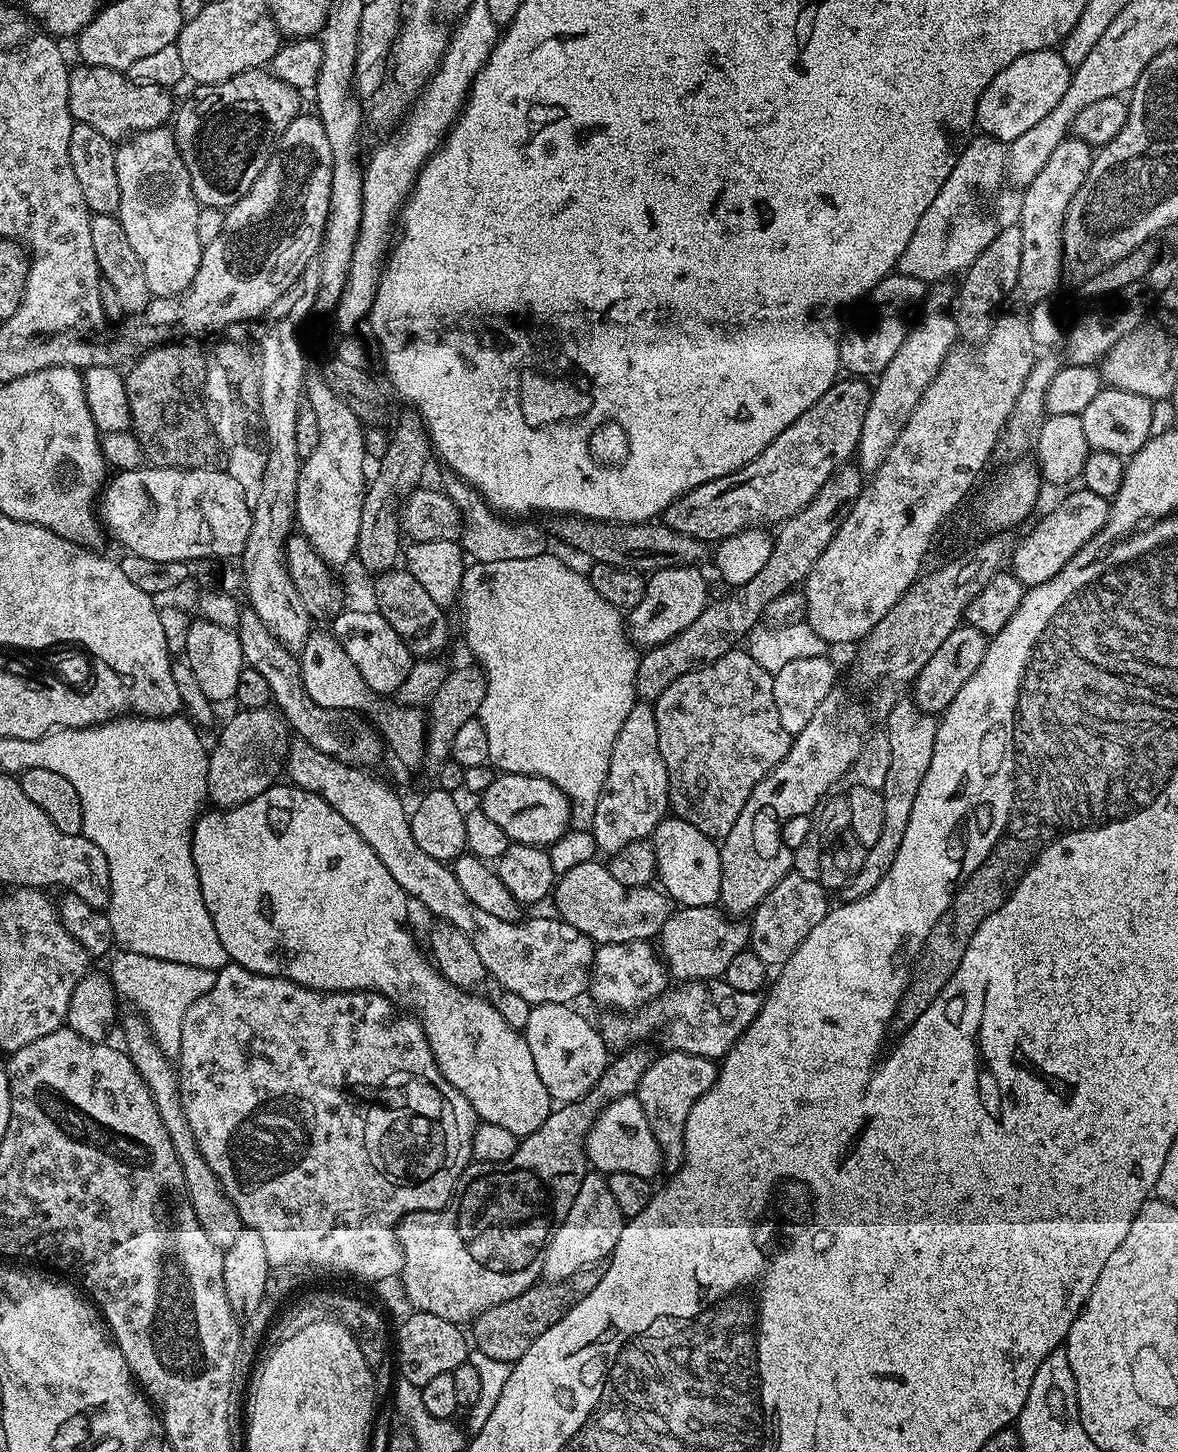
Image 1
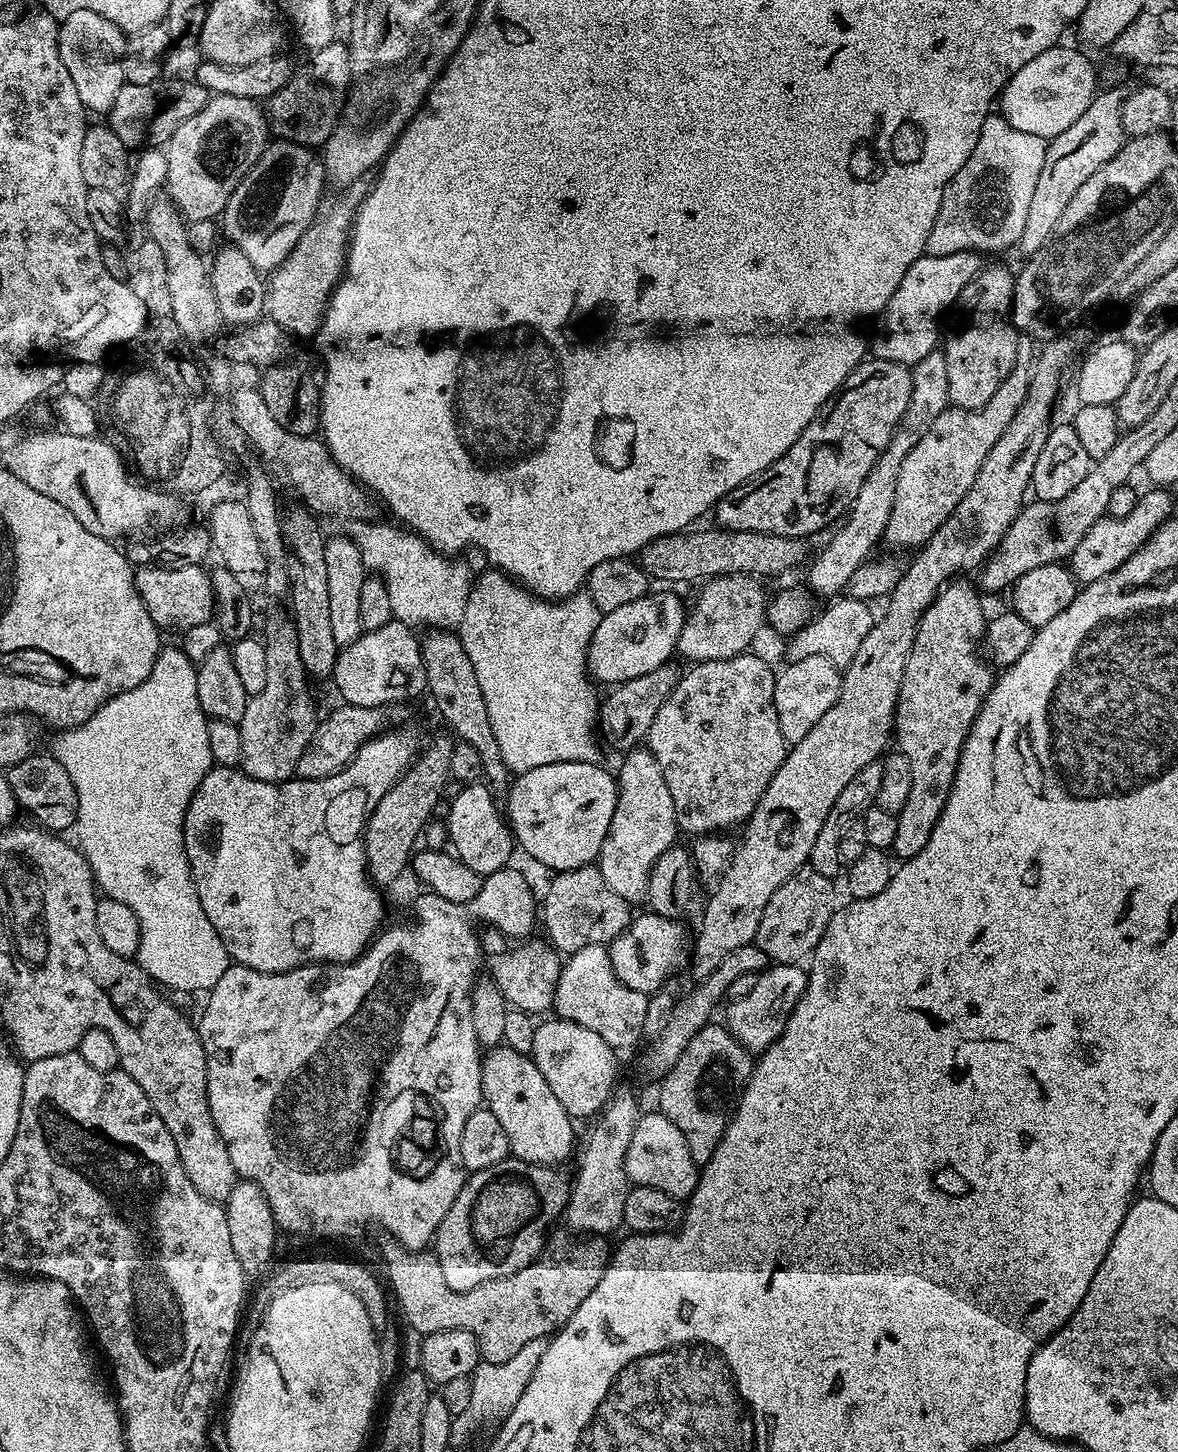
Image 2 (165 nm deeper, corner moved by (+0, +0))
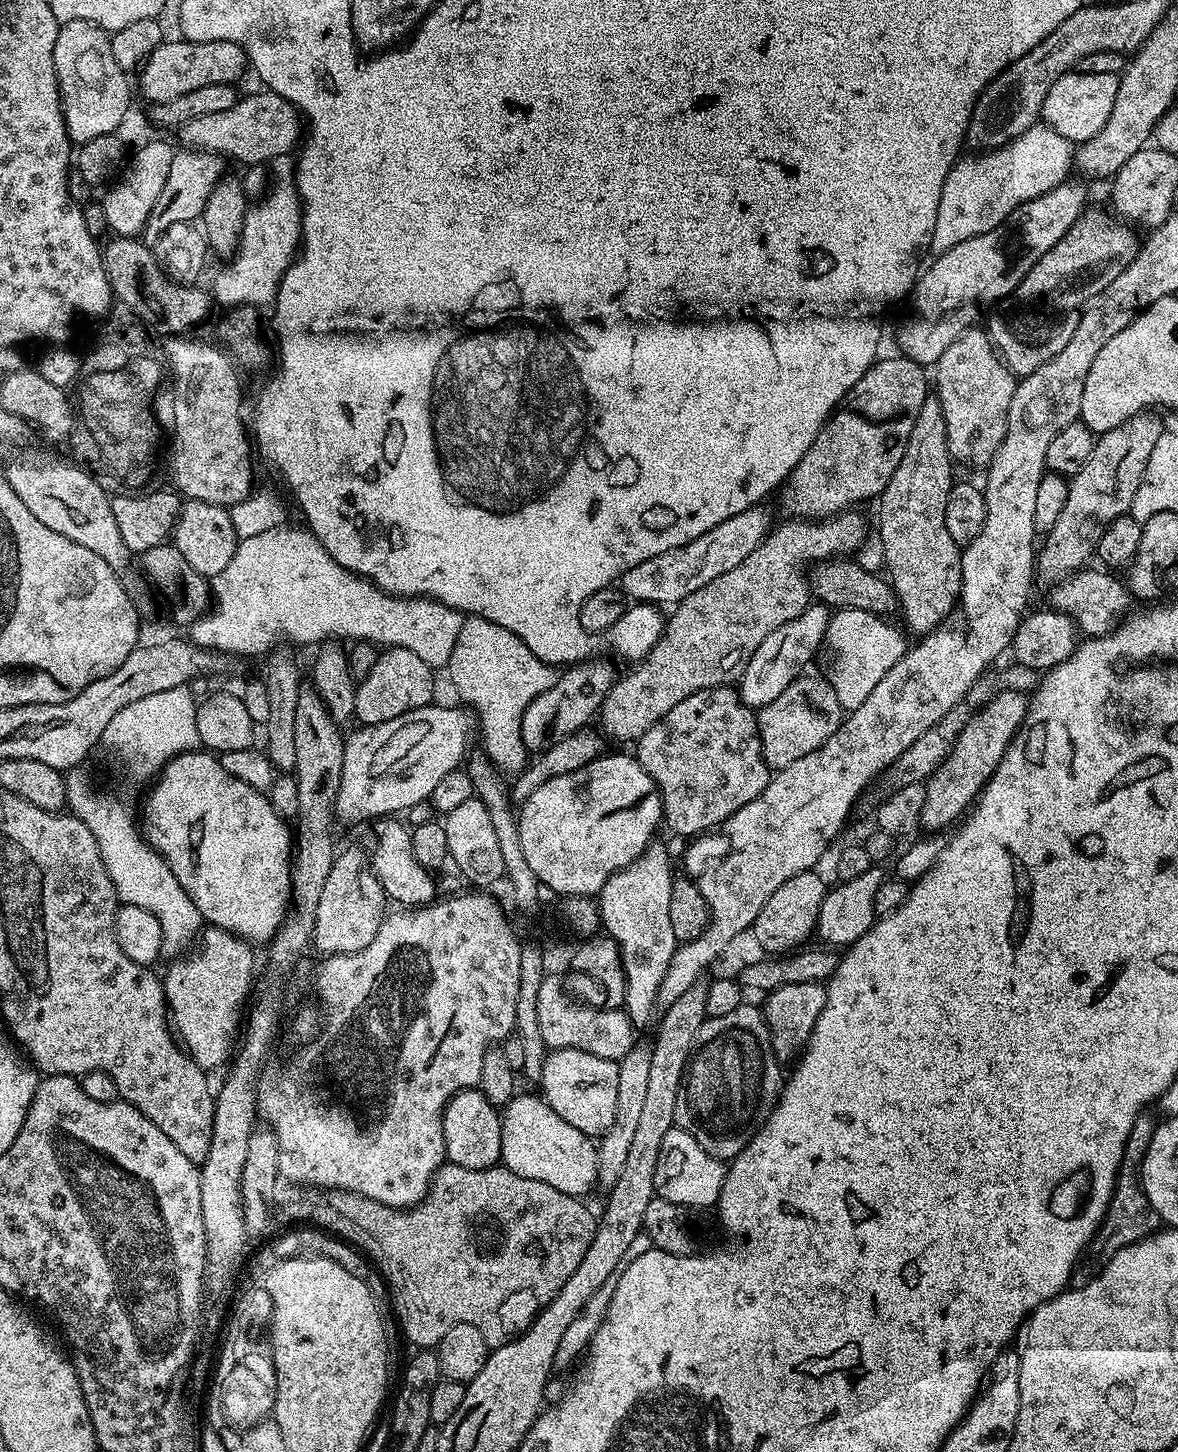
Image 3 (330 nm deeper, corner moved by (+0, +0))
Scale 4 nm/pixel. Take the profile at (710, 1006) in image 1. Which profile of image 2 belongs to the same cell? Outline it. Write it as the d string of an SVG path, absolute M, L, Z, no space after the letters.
M772 964L759 973L754 990L748 996L732 1000L726 1027L747 1052L765 1052L780 1037L794 1006L802 998L808 981L807 971L800 964Z

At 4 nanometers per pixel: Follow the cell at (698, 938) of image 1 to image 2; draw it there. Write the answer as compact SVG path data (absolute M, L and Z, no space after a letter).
M651 910L645 913L645 916L637 915L628 928L607 945L607 950L614 974L625 986L635 992L655 994L665 985L664 979L683 960L685 963L690 948L690 932L683 928L680 920L659 916Z

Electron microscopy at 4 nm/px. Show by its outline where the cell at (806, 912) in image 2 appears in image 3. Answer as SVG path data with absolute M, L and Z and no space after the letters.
M819 871L794 874L790 882L782 882L774 894L770 894L770 902L762 906L762 914L752 924L750 936L756 939L760 948L765 948L768 954L788 954L799 949L805 943L804 939L816 931L818 910L822 910L824 896L829 890L829 885L819 876Z

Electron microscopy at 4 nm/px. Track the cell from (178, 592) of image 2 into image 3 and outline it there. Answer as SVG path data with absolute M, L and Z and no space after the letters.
M26 450L18 453L4 469L4 475L18 498L25 503L26 508L44 526L62 534L71 541L78 542L88 550L93 550L98 558L121 577L124 588L134 600L137 611L147 614L152 608L152 600L146 594L145 581L137 574L130 573L132 553L119 533L118 524L114 519L111 497L87 469L65 460L52 460L51 456L42 450Z

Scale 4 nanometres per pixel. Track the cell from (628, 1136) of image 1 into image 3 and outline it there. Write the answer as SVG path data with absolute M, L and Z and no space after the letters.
M673 1126L662 1138L662 1148L658 1150L658 1166L654 1170L656 1196L666 1202L682 1204L689 1209L709 1208L720 1199L725 1165L715 1160L686 1130Z

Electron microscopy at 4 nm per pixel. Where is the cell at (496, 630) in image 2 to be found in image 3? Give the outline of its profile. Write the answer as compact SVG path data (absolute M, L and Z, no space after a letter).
M468 616L446 675L452 679L452 688L471 706L478 719L478 736L484 739L483 755L487 756L501 773L519 774L530 760L528 745L522 738L522 716L526 706L538 698L555 682L557 669L542 662L510 630L481 616Z

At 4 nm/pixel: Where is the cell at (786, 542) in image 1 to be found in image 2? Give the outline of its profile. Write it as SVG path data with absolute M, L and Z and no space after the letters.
M669 662L658 670L650 670L642 678L630 678L626 682L615 685L608 697L603 697L598 708L598 732L612 748L617 748L620 754L627 753L635 749L636 744L647 737L650 726L654 726L654 718L658 710L662 710L662 702L670 698L670 694L676 688L676 683L680 681L681 669L675 668L675 663Z

